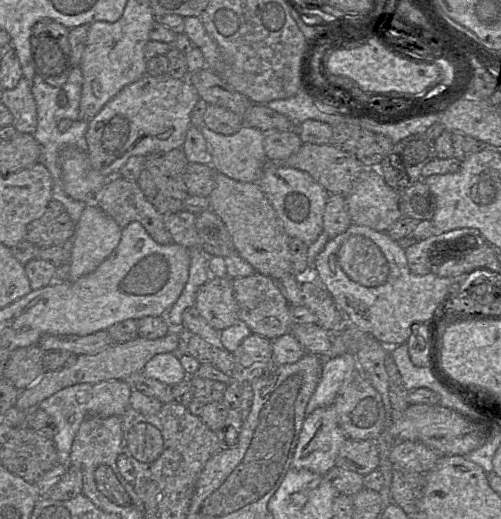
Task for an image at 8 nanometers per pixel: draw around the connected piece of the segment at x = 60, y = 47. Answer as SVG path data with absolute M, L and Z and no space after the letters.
M43 19L32 27L30 43L35 74L54 87L65 84L75 67L71 60L69 31L51 19Z

